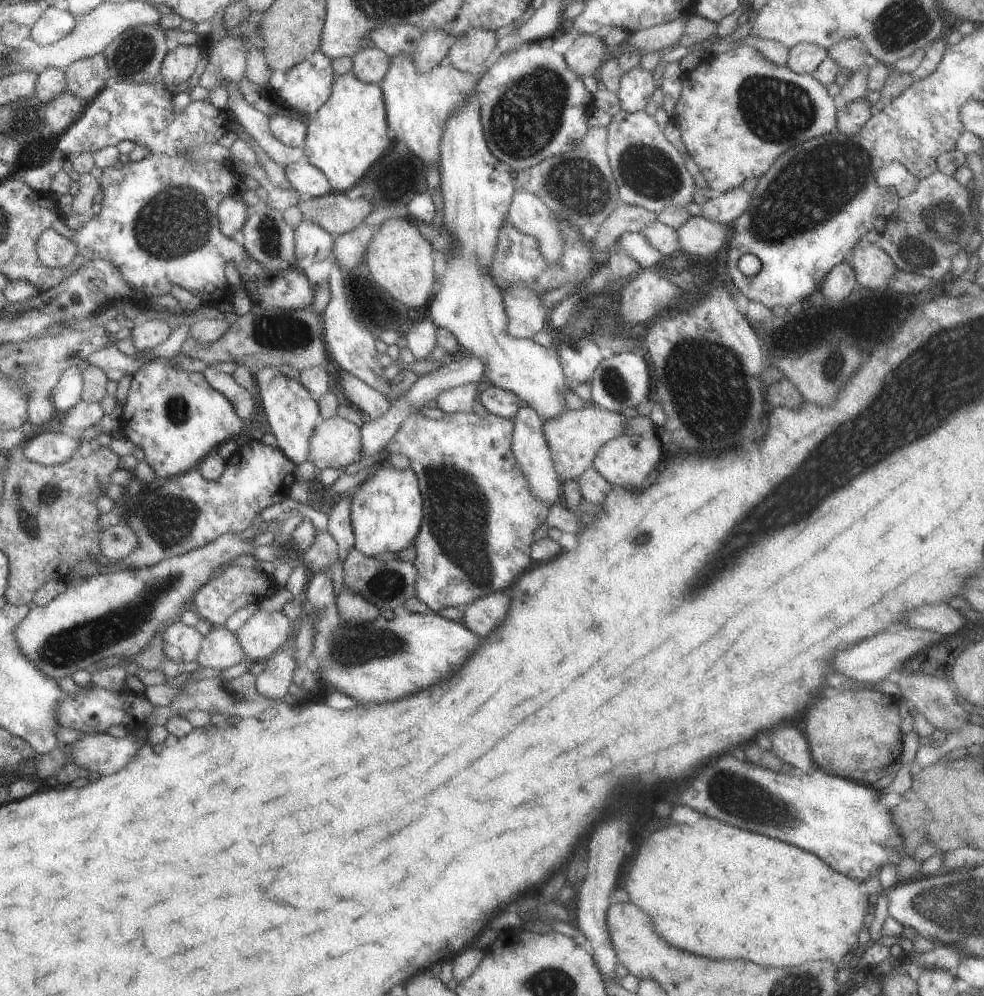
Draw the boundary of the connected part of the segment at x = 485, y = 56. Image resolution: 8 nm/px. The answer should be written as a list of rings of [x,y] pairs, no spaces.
[[[472,28],[456,36],[456,42],[450,48],[447,58],[456,70],[469,73],[472,68],[489,61],[497,44],[494,30]]]

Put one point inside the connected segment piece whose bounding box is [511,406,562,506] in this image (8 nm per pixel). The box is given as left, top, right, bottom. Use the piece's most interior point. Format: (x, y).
(529, 445)

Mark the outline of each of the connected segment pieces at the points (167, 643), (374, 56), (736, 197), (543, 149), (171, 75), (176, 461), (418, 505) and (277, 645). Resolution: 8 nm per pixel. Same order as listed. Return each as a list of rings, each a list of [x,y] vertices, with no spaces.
[[[178,619],[162,633],[162,649],[174,662],[192,662],[196,661],[203,639],[195,627],[185,626]]]
[[[372,45],[362,48],[352,56],[351,72],[360,80],[368,84],[379,84],[384,79],[384,74],[390,68],[390,57],[382,50]]]
[[[736,188],[700,205],[700,217],[716,224],[729,224],[750,208],[750,194]]]
[[[526,42],[520,48],[502,54],[489,66],[476,84],[476,101],[480,104],[481,122],[486,146],[497,160],[518,174],[544,160],[572,150],[586,136],[589,119],[596,110],[595,99],[587,92],[583,78],[574,74],[564,56],[554,52],[549,43]]]
[[[196,45],[171,46],[161,65],[160,83],[167,87],[188,82],[202,58],[200,48]]]
[[[161,357],[134,374],[126,400],[119,426],[125,438],[142,449],[158,480],[195,468],[221,443],[238,438],[245,429],[230,400],[211,388],[200,372],[176,370]]]
[[[384,463],[376,474],[358,485],[351,494],[353,546],[367,557],[394,555],[413,544],[423,516],[423,498],[416,473],[410,467],[400,470]]]
[[[258,611],[236,632],[249,662],[266,660],[292,641],[295,622],[282,611]]]

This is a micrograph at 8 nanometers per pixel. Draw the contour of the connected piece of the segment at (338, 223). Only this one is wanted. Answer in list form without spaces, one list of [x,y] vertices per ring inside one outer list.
[[[332,191],[298,202],[297,206],[306,221],[316,222],[336,237],[363,224],[367,216],[376,209],[368,198],[350,200],[345,193]]]

